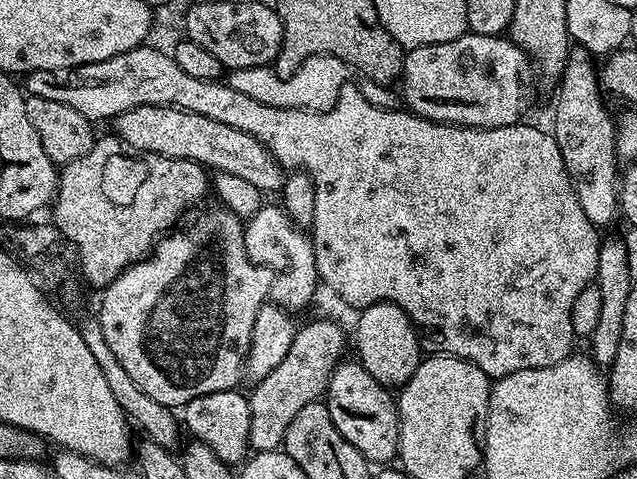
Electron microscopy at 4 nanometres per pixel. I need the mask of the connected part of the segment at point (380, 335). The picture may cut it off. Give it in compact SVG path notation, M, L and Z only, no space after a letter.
M380 301L357 316L357 353L362 367L386 387L400 387L415 375L423 360L423 342L413 320L394 301Z

